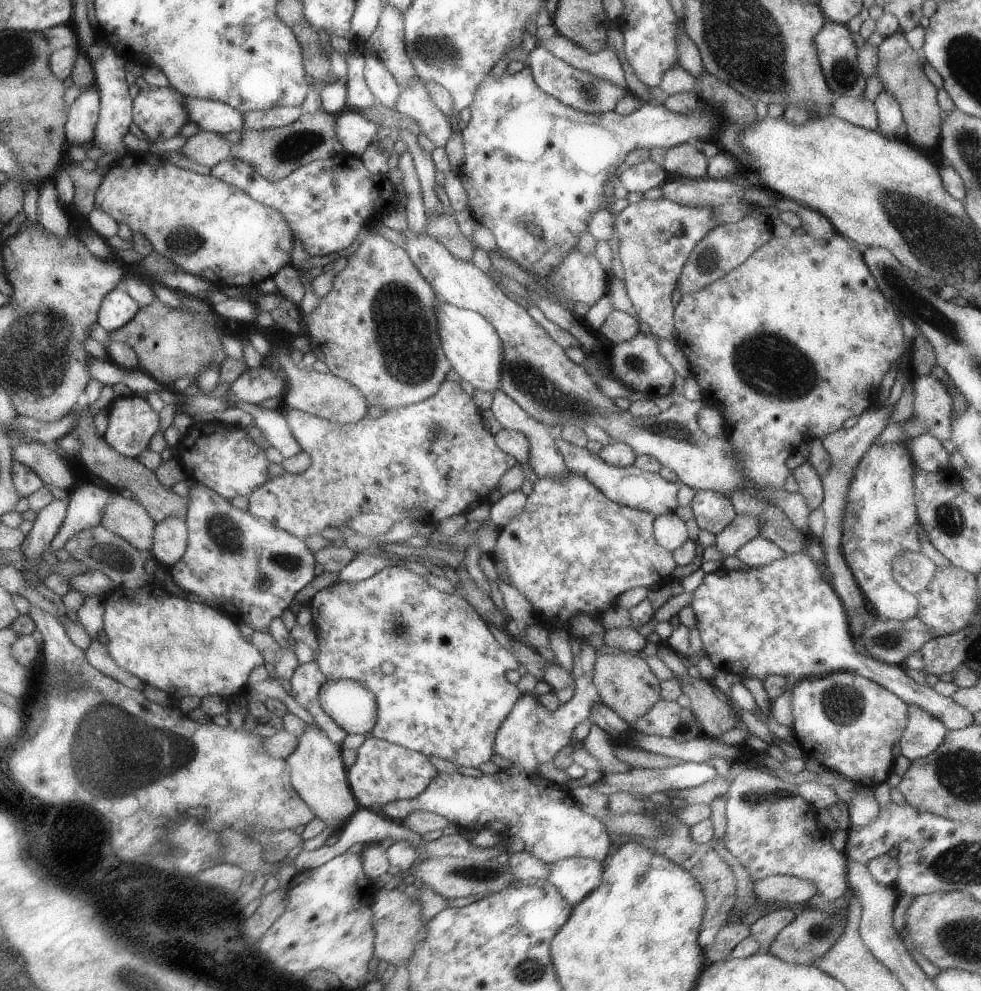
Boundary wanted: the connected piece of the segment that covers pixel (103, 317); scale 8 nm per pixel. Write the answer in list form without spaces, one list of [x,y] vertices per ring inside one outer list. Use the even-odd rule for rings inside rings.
[[[117,289],[104,300],[99,322],[110,333],[132,323],[139,316],[142,304],[123,289]]]

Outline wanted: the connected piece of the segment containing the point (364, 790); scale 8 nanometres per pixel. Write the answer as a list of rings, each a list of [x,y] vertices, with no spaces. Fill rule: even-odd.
[[[375,737],[368,738],[356,751],[356,756],[356,763],[348,768],[347,776],[358,806],[366,809],[373,804],[383,807],[390,802],[416,798],[438,774],[430,757]]]

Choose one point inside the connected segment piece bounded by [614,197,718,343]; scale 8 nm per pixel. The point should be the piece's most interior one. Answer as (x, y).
(656, 237)

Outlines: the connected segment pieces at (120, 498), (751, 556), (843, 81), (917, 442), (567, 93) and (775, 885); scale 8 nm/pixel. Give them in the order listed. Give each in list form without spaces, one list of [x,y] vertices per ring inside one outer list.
[[[121,493],[114,495],[106,506],[104,526],[140,550],[153,551],[155,547],[159,523],[136,498],[130,500]]]
[[[756,536],[745,546],[738,548],[735,556],[750,568],[762,568],[762,566],[768,566],[774,560],[780,560],[788,554],[778,544],[762,536]]]
[[[826,19],[826,24],[814,38],[818,59],[824,72],[828,87],[840,97],[860,98],[864,96],[867,79],[858,62],[858,48],[848,26]]]
[[[922,434],[907,441],[905,445],[917,469],[924,472],[941,472],[950,469],[948,462],[950,454],[942,446],[942,442],[933,435]]]
[[[534,48],[529,55],[529,67],[536,85],[546,94],[554,96],[559,102],[572,106],[584,114],[606,114],[615,110],[618,102],[627,94],[627,88],[620,88],[610,80],[593,76],[586,70],[579,70],[553,56],[546,48]]]
[[[774,875],[753,882],[754,896],[760,902],[783,903],[792,906],[808,904],[817,894],[817,887],[810,880],[790,875]]]

